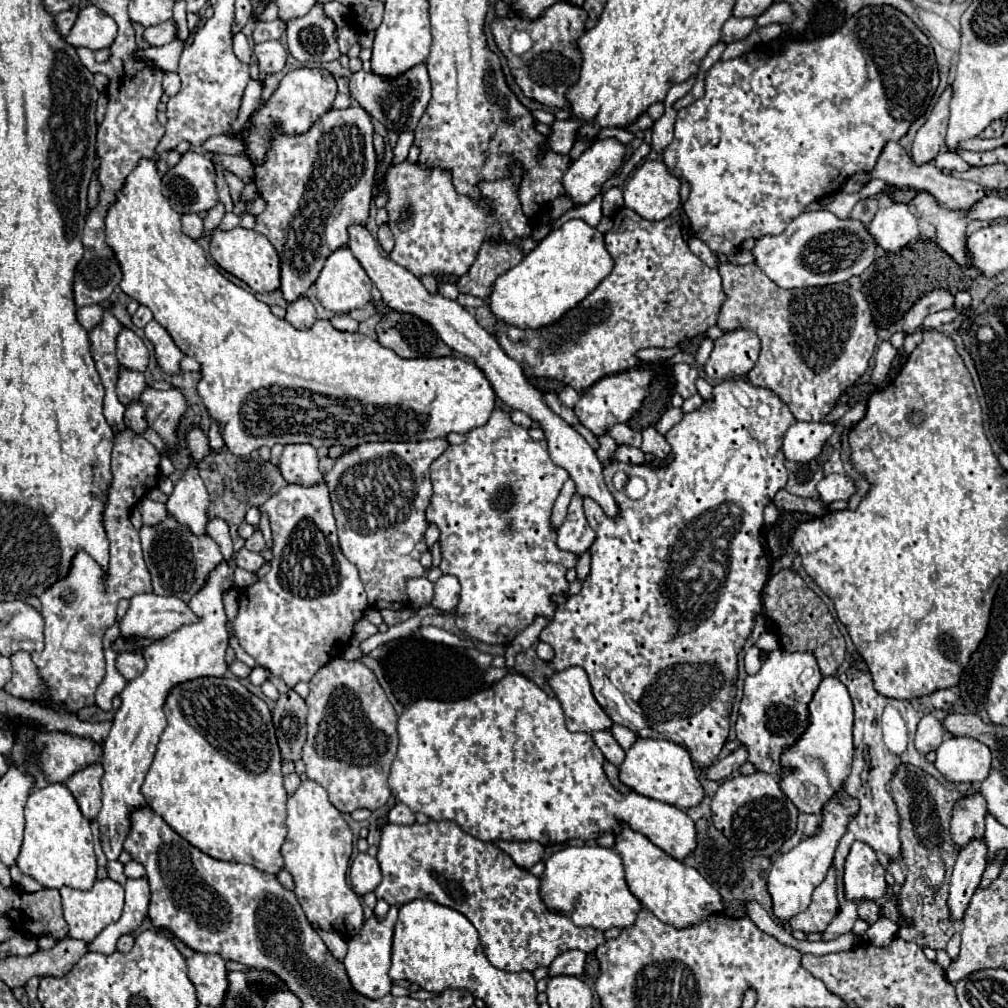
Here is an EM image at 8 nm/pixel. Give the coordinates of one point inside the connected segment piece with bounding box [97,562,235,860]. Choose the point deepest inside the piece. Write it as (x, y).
(197, 650)

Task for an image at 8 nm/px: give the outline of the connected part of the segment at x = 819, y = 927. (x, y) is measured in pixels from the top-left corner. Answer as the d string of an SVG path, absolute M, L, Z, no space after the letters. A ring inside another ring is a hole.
M835 866L829 868L827 878L815 888L813 902L809 908L791 918L791 930L801 932L823 932L835 916L837 910L837 886L835 886Z

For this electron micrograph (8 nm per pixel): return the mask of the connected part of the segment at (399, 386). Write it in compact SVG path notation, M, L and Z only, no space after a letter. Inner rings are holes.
M143 158L137 168L127 176L127 180L123 182L123 188L117 192L115 202L109 206L107 216L105 216L105 242L109 244L109 248L115 252L115 258L119 260L121 272L123 272L123 280L121 280L121 290L137 300L139 304L147 306L153 312L153 318L171 334L171 338L175 340L175 344L191 358L195 358L201 364L201 382L199 382L199 396L203 400L203 404L209 408L209 414L213 420L217 420L221 424L221 436L223 442L227 444L227 448L237 454L237 456L247 456L253 450L261 448L261 446L269 446L269 432L281 432L281 442L285 444L285 426L281 424L303 424L299 428L301 434L301 442L309 442L313 446L331 446L331 444L343 444L343 446L359 446L359 444L367 444L367 442L421 442L421 440L429 440L429 438L445 438L449 432L459 432L459 434L467 434L469 430L483 426L493 408L495 408L495 392L489 384L489 380L485 378L485 374L469 360L463 358L453 358L453 356L441 356L441 358L399 358L393 350L383 348L377 340L365 336L365 334L349 334L349 332L341 332L335 330L331 326L329 320L317 320L309 330L295 330L287 320L281 320L277 316L271 314L269 306L261 300L255 298L255 294L235 286L231 280L227 280L213 264L207 262L203 248L189 236L185 236L181 232L181 216L167 204L165 196L161 194L161 176L157 174L157 166L153 160ZM307 432L335 432L335 438L327 438L327 440L319 440L317 434L307 434Z

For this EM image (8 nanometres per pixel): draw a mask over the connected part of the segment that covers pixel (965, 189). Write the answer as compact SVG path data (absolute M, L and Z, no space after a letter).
M887 142L875 168L871 170L871 176L873 178L881 178L885 180L887 184L895 186L895 188L915 188L915 190L925 190L925 192L931 192L941 204L945 204L947 208L951 210L971 210L983 196L985 196L985 190L975 184L975 182L967 182L967 180L961 180L961 178L955 178L951 174L943 174L941 170L935 168L933 162L927 162L923 166L917 166L911 156L907 154L907 150L903 146L899 146L897 142Z

